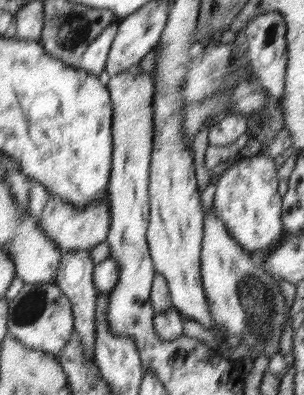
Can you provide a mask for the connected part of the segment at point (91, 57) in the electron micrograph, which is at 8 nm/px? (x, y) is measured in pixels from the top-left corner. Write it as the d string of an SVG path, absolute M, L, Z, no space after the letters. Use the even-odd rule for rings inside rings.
M114 17L92 40L92 43L79 59L80 68L85 69L92 75L102 77L114 36L117 34L119 22L118 18Z

